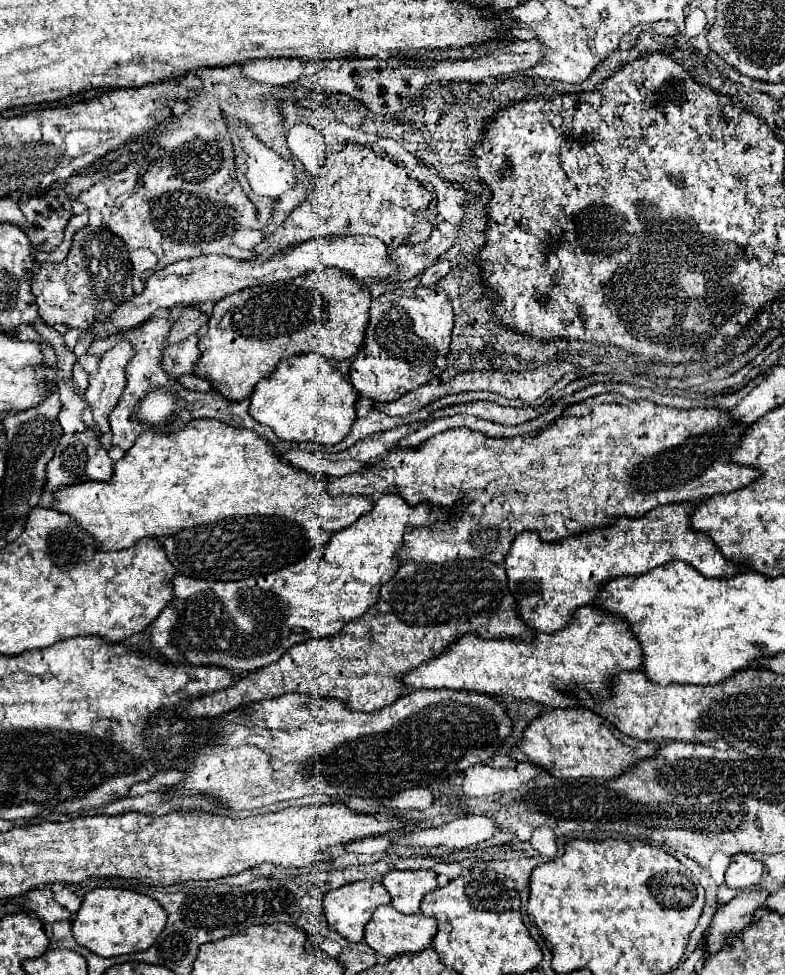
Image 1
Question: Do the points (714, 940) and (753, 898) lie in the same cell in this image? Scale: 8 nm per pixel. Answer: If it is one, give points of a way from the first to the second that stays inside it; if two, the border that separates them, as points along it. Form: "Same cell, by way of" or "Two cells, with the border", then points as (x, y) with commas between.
Same cell, by way of (714, 939)

